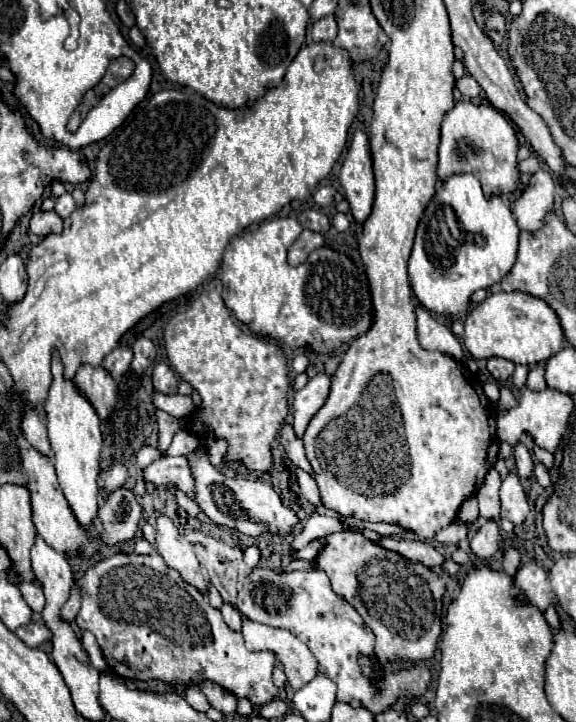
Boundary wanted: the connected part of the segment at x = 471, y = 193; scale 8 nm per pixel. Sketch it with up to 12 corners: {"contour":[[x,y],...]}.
{"contour":[[475,174],[439,182],[409,258],[417,300],[463,318],[517,258]]}

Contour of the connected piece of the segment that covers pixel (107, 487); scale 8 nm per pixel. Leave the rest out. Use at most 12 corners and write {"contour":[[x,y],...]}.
{"contour":[[123,464],[99,470],[97,484],[107,494],[121,488],[127,480]]}

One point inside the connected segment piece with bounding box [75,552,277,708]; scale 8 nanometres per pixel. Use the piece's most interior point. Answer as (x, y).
(151, 625)

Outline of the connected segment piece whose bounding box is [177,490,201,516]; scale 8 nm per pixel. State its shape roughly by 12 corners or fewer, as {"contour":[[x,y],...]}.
{"contour":[[177,490],[177,504],[189,514],[197,516],[199,506],[181,490]]}

